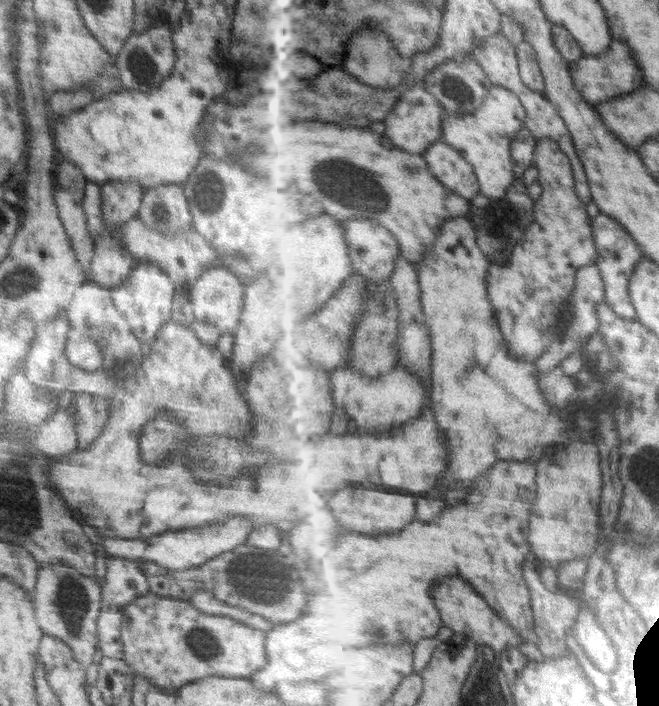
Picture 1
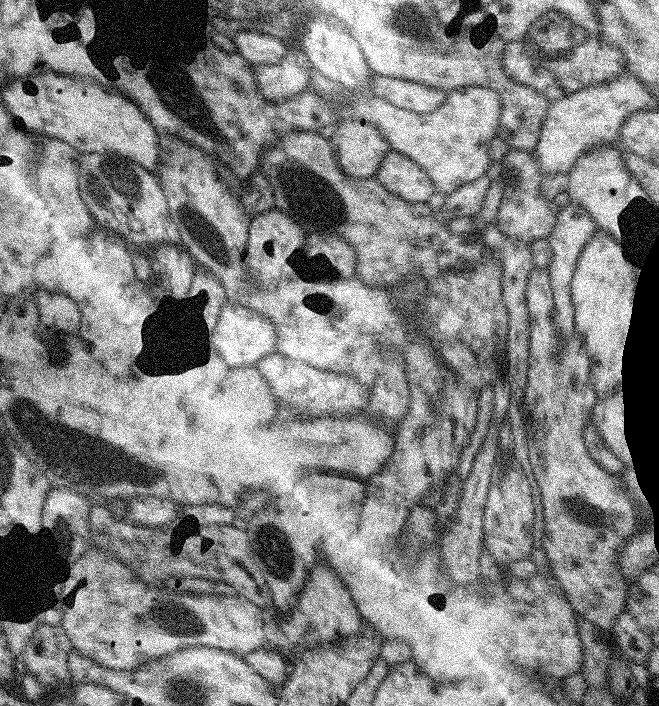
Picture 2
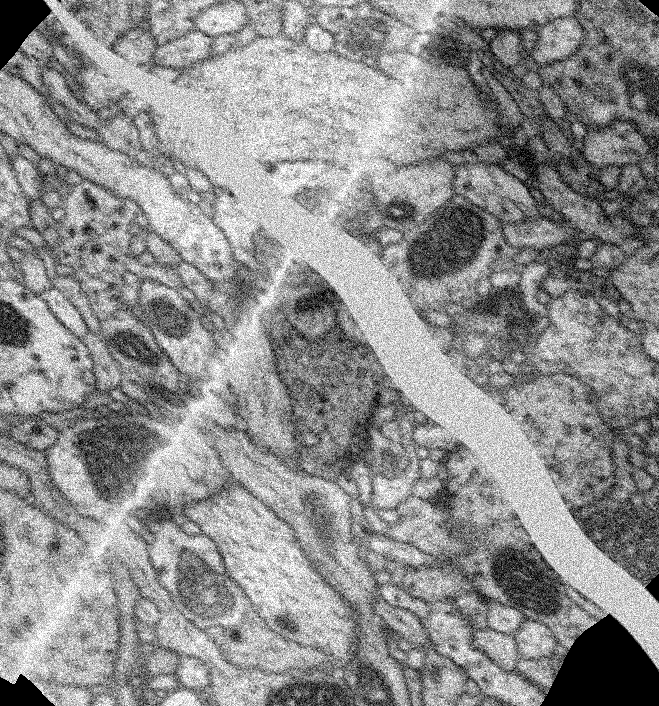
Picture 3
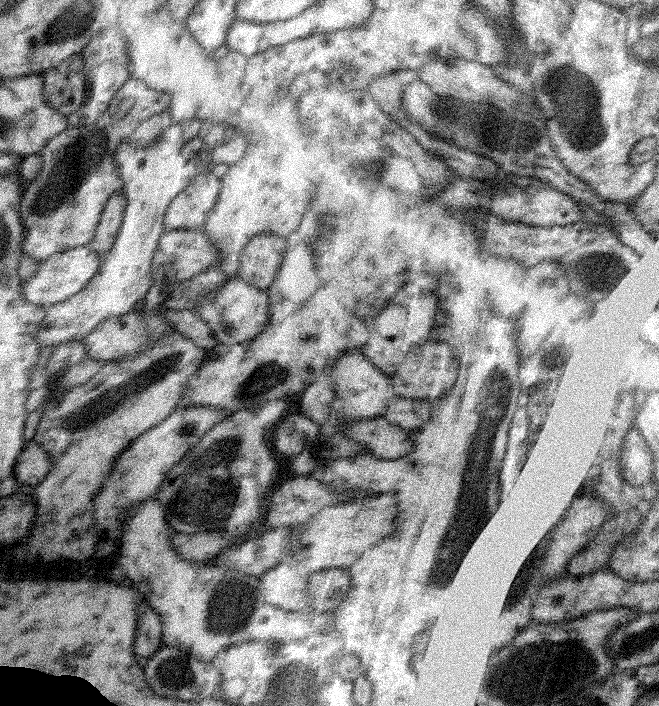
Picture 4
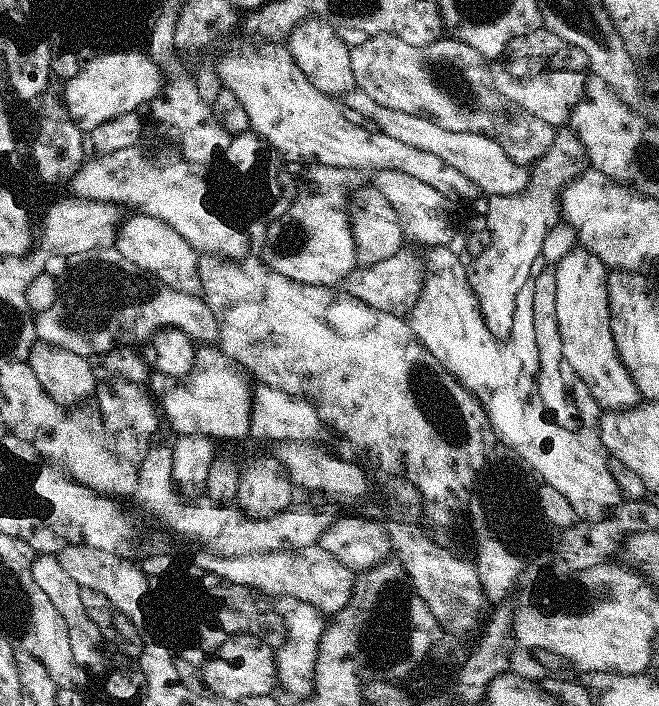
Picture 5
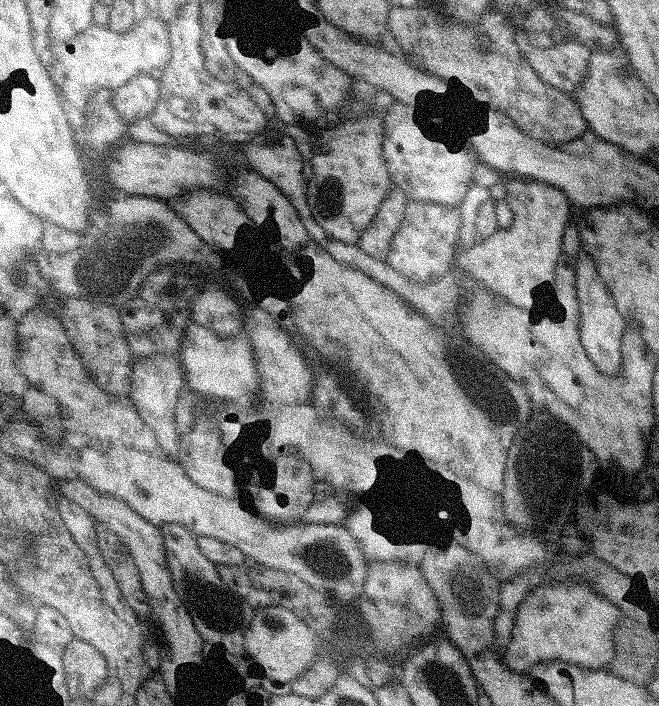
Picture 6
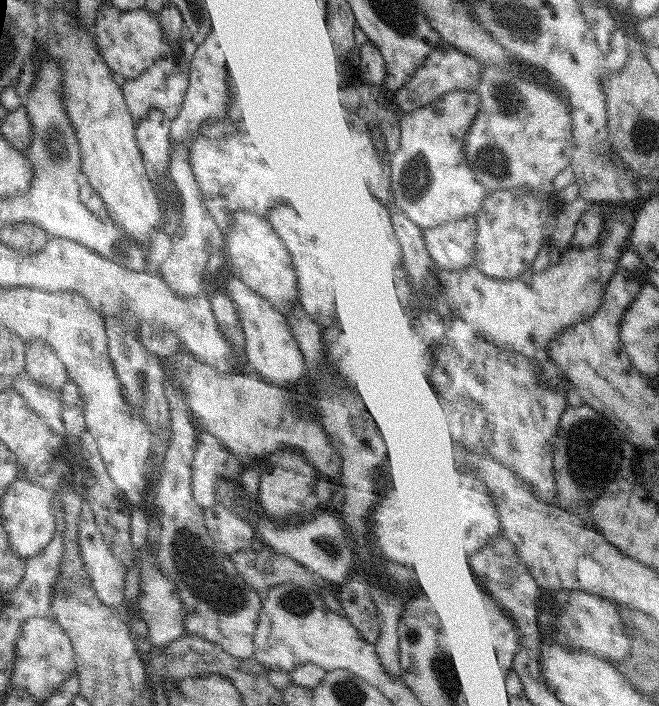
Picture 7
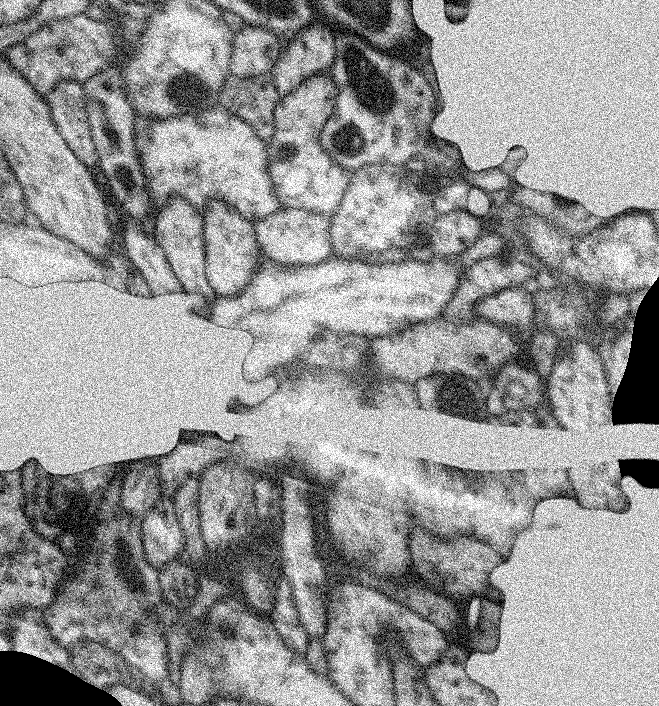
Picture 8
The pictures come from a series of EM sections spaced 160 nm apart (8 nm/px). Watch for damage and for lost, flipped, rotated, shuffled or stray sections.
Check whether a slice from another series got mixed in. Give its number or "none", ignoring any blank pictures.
3

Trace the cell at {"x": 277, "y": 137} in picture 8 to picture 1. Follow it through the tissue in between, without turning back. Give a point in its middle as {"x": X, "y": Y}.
{"x": 310, "y": 264}

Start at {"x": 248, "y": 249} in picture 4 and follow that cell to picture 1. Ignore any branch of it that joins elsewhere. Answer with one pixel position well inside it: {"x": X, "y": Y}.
{"x": 376, "y": 253}

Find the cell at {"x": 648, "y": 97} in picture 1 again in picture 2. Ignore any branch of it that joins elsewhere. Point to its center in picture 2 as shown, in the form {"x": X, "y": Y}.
{"x": 588, "y": 120}

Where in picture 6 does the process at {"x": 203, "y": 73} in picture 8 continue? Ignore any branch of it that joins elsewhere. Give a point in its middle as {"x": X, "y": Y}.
{"x": 218, "y": 62}

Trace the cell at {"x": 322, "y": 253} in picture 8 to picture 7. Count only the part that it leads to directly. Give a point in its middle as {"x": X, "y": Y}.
{"x": 452, "y": 247}

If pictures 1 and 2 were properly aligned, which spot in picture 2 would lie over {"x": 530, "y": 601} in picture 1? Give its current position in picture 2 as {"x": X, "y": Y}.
{"x": 475, "y": 617}

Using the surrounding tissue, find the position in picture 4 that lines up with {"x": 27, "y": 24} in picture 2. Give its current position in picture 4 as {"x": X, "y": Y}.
{"x": 12, "y": 539}

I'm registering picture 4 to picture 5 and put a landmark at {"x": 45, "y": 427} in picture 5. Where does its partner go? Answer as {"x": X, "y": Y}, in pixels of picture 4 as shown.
{"x": 334, "y": 572}

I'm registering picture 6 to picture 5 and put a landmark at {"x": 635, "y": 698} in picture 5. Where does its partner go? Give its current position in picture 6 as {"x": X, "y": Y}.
{"x": 610, "y": 698}

